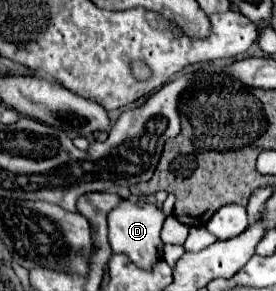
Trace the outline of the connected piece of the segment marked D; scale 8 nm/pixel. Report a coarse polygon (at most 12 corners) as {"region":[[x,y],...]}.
{"region":[[121,200],[107,214],[111,250],[151,268],[165,214]]}

